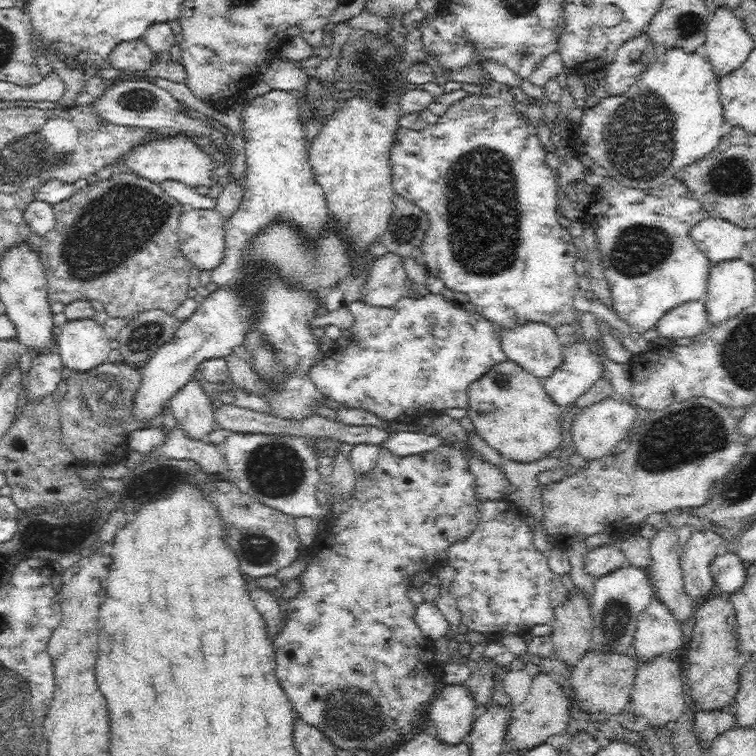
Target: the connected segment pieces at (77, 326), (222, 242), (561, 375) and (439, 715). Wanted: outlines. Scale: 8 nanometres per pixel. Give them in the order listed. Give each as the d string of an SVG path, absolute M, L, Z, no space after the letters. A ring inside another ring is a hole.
M93 318L67 319L57 337L58 353L72 371L87 371L108 361L110 340Z
M185 208L178 226L180 251L200 271L214 270L226 252L225 221L214 209Z
M578 340L562 348L562 364L543 378L543 387L558 405L572 405L602 376L600 344Z
M444 683L444 688L432 700L431 711L427 714L437 727L438 739L443 740L446 744L453 744L453 746L454 743L466 742L473 727L475 720L473 715L477 706L474 696L464 686Z

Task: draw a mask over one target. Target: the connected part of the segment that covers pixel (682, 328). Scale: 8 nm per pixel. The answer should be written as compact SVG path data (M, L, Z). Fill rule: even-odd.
M694 299L669 310L654 329L660 336L675 340L677 338L693 338L704 331L708 322L708 309L705 299Z

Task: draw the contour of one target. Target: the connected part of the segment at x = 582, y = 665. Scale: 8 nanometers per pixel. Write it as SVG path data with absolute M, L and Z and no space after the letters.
M590 650L572 667L570 683L578 698L583 712L616 716L626 712L626 703L631 700L636 670L641 661L633 654L620 653L618 650Z

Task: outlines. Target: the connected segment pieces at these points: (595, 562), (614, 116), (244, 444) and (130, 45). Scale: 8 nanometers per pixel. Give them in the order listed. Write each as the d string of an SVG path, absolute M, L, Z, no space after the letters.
M615 542L613 545L605 545L589 550L583 561L588 574L597 579L610 571L616 570L620 565L627 562L627 558Z
M677 47L664 49L628 90L618 95L610 94L594 107L585 108L576 136L586 146L586 156L594 160L597 170L608 172L608 176L627 187L653 189L718 146L722 124L726 122L718 86L718 73L708 56Z
M230 433L221 445L221 451L226 460L226 473L223 481L230 481L237 488L256 498L262 504L275 508L294 517L312 516L320 521L329 513L328 505L320 505L316 499L316 491L323 487L324 477L317 471L318 456L310 444L310 438L304 436L277 436L276 434Z
M143 37L133 41L120 41L109 54L111 66L121 71L127 71L126 78L138 78L133 72L145 72L156 60L156 54L146 44Z

